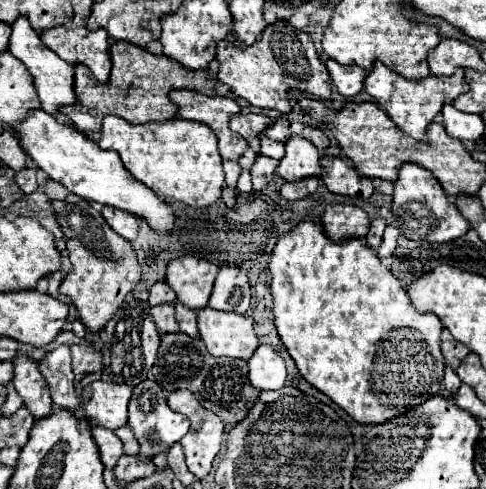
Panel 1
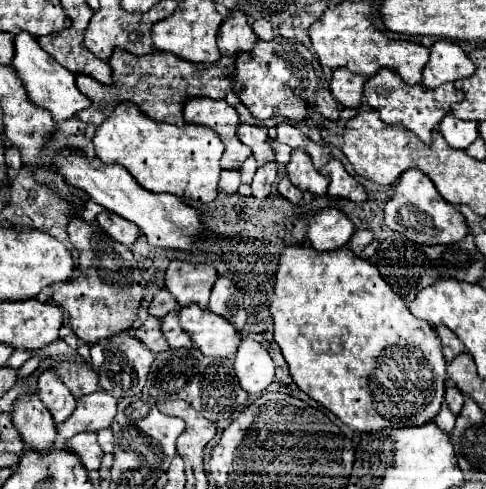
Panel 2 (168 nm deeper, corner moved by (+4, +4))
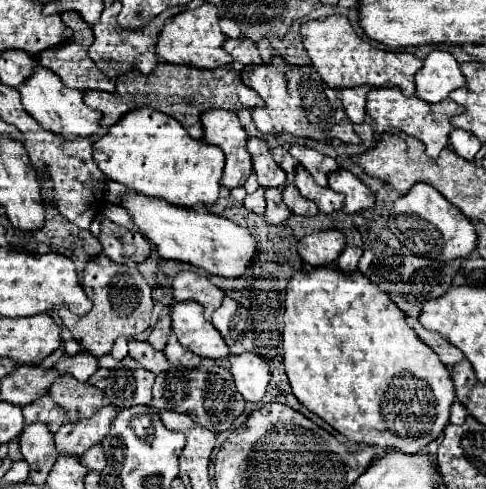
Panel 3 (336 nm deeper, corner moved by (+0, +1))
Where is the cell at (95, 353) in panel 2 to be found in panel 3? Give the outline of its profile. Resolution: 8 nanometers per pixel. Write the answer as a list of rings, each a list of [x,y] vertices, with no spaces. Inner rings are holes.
[[[119,337],[113,345],[110,355],[117,360],[123,359],[127,356],[129,340],[130,338],[127,337]]]

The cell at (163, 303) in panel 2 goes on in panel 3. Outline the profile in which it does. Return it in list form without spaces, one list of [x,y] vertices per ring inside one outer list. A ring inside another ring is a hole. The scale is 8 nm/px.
[[[164,313],[164,315],[158,319],[156,327],[152,329],[152,333],[150,333],[148,341],[152,341],[152,347],[156,347],[156,349],[160,349],[160,351],[162,351],[162,349],[164,349],[164,345],[166,345],[166,341],[168,341],[170,331],[172,331],[170,313]]]

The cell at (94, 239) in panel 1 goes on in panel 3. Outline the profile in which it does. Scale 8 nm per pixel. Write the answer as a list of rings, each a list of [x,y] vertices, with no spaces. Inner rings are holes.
[[[104,253],[100,257],[94,257],[88,261],[84,275],[82,275],[82,287],[90,301],[94,303],[92,309],[86,315],[74,315],[68,307],[60,305],[58,315],[64,321],[64,325],[70,329],[72,337],[94,357],[108,355],[112,349],[112,343],[116,337],[136,337],[150,325],[150,311],[152,311],[152,289],[142,277],[142,273],[136,269],[136,265],[116,265],[114,261],[108,261]]]

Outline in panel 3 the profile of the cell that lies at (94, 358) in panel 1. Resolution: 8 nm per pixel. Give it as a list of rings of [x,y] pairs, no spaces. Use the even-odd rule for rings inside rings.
[[[72,375],[64,381],[56,381],[50,389],[52,399],[68,411],[70,421],[80,421],[92,417],[104,405],[104,393],[92,383],[80,383]]]

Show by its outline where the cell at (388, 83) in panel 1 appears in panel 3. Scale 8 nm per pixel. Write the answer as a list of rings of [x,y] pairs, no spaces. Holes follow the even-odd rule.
[[[384,87],[384,89],[372,89],[368,93],[368,103],[366,103],[366,113],[368,117],[376,123],[376,131],[390,131],[398,129],[404,131],[416,139],[420,139],[426,145],[426,155],[428,157],[438,157],[438,153],[448,145],[450,131],[454,129],[450,119],[454,115],[460,115],[464,107],[460,107],[456,101],[440,101],[440,105],[428,105],[428,101],[420,101],[418,97],[404,97],[400,89]]]

